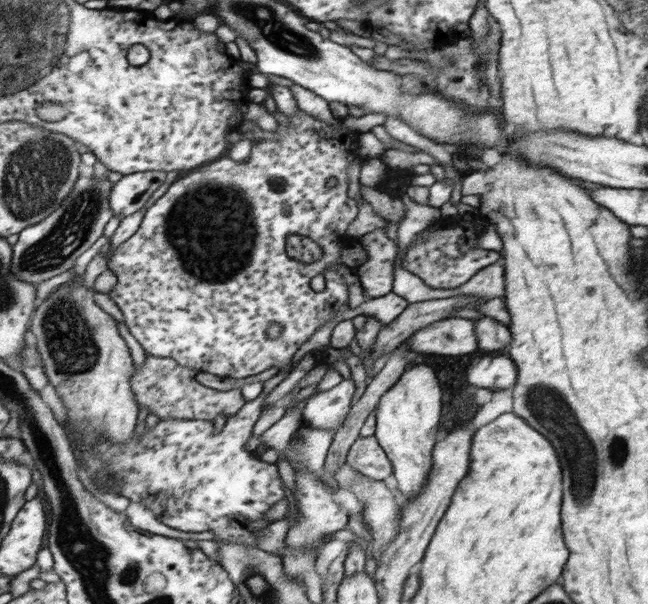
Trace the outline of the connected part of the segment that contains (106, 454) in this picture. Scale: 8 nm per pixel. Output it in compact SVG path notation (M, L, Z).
M264 392L257 400L249 402L236 417L229 418L220 434L214 432L214 424L210 420L160 420L154 428L147 430L140 442L132 440L128 445L114 445L100 437L94 453L110 463L118 482L125 482L119 484L122 494L131 501L142 501L150 506L161 522L186 532L212 530L217 542L234 541L258 547L258 533L272 523L264 518L266 513L272 510L272 504L286 496L276 463L247 450L270 393Z

